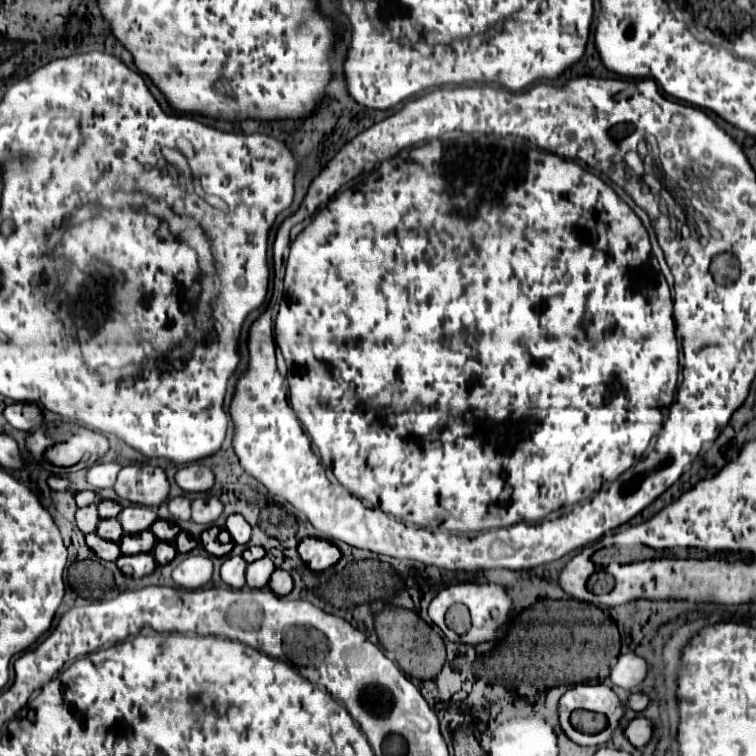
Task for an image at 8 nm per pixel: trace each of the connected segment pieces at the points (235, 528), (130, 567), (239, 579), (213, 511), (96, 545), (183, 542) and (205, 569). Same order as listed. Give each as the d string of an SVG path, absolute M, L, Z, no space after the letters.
M229 515L225 527L227 527L231 539L233 539L237 545L245 545L245 543L249 543L251 527L249 527L249 523L247 523L241 515Z
M141 553L141 555L131 555L131 557L121 555L115 563L127 577L145 577L153 573L157 567L157 561L151 553Z
M229 557L221 565L221 579L227 585L239 589L239 587L245 585L245 567L247 567L247 563L245 563L243 557Z
M215 497L195 499L195 501L191 501L191 511L193 511L191 519L195 523L213 523L223 513L223 505Z
M95 533L85 535L85 541L87 541L87 547L89 547L91 551L95 551L95 553L97 553L101 559L105 559L105 561L115 561L115 559L121 555L119 543L105 541L105 539L97 537Z
M181 531L181 533L177 535L177 539L175 539L175 547L177 547L179 553L189 553L195 545L197 545L197 543L195 543L185 531Z
M201 555L187 557L175 567L173 581L185 589L197 589L211 581L211 573L213 573L213 563L209 557Z

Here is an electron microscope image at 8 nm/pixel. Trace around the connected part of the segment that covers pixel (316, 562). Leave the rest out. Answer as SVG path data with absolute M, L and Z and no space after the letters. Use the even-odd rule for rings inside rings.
M307 537L299 543L299 555L311 571L325 571L341 559L341 551L325 539Z

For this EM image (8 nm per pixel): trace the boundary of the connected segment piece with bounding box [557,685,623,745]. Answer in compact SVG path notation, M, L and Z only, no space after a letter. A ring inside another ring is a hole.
M577 685L573 689L567 689L563 693L563 697L559 699L557 711L559 711L559 719L561 719L561 729L565 731L565 735L569 739L573 739L579 745L601 745L601 743L605 743L611 737L611 733L617 727L621 713L623 713L623 709L617 701L617 695L607 685ZM573 709L587 709L587 711L603 713L609 721L607 731L599 733L599 735L575 733L575 729L569 725L569 715Z

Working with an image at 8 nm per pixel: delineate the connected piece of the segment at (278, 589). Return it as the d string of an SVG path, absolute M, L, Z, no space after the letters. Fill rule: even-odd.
M275 569L271 579L269 579L269 587L277 593L277 595L289 595L293 589L293 579L287 571L283 569Z

